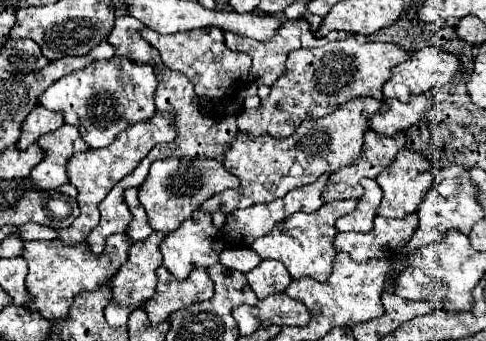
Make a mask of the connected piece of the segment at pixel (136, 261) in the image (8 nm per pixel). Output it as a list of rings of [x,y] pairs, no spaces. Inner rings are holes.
[[[153,232],[151,238],[135,242],[129,250],[129,264],[123,264],[111,280],[111,302],[121,306],[141,306],[153,298],[157,286],[155,270],[161,266],[159,244],[163,232]]]

